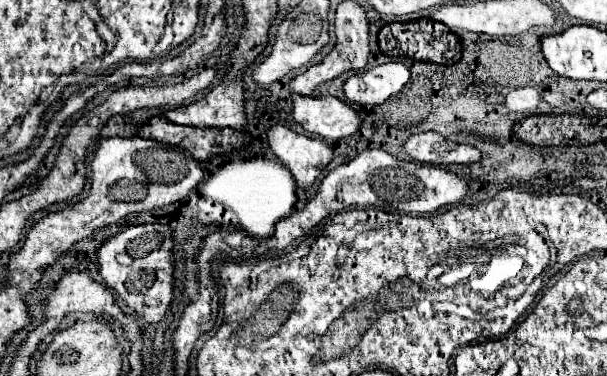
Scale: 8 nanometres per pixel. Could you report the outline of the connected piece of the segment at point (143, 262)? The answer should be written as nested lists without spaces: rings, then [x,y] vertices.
[[[161,224],[129,226],[121,234],[105,240],[95,256],[105,286],[147,322],[161,322],[173,298],[173,266],[171,266],[171,232]]]

